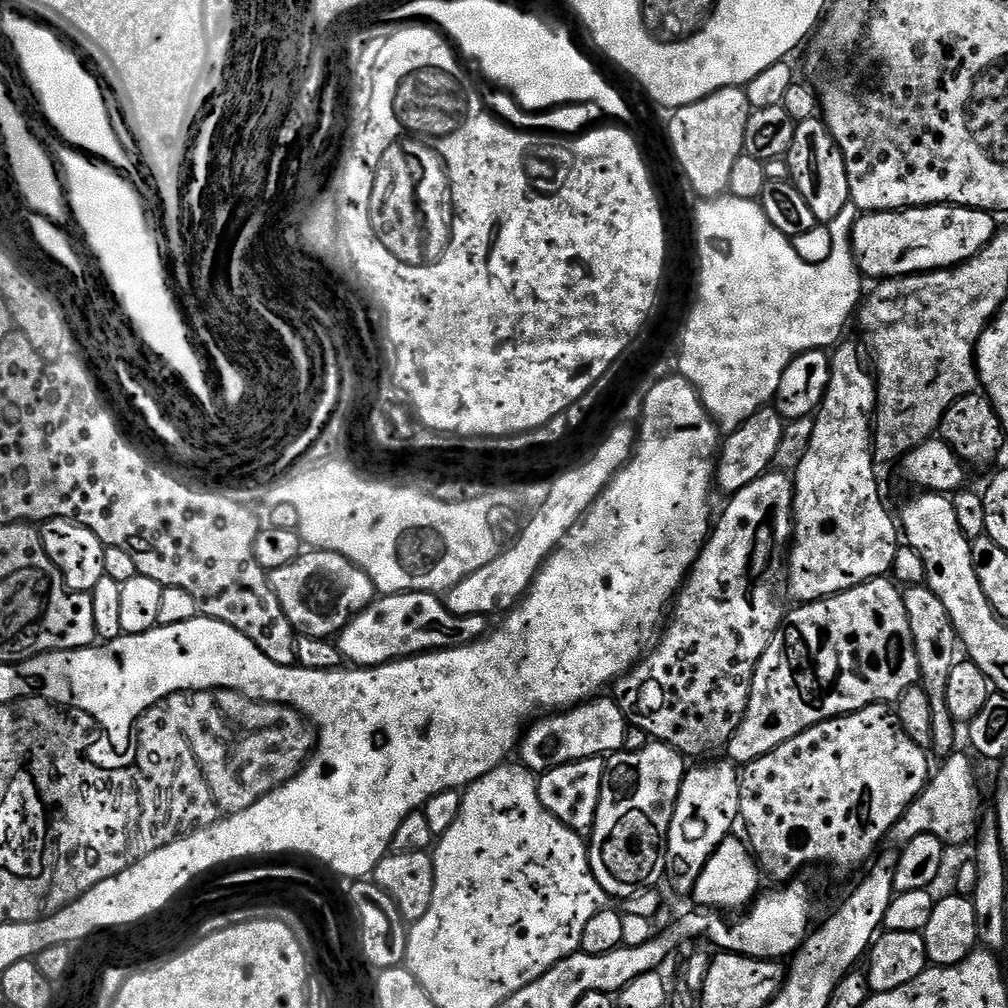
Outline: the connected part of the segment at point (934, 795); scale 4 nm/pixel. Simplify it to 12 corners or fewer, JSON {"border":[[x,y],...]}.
{"border":[[953,754],[891,830],[896,846],[927,832],[945,846],[982,819],[971,755]]}

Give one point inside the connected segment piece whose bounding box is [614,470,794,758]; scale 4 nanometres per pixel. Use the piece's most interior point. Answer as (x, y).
(691, 692)

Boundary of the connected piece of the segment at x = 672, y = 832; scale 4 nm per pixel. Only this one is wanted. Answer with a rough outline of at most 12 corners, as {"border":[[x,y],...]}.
{"border":[[687,769],[664,853],[689,897],[739,821],[739,769]]}

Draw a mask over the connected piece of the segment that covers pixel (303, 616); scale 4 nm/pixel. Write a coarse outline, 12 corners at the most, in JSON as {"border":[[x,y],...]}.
{"border":[[305,551],[268,581],[297,633],[340,631],[378,596],[337,552]]}

